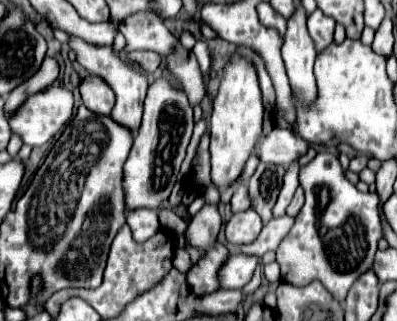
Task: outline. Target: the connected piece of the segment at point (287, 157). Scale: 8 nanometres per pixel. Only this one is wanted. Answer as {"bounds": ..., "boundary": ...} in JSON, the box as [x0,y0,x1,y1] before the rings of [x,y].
{"bounds":[253,128,307,166],"boundary":[[[273,128],[267,136],[261,136],[253,154],[267,164],[289,166],[293,160],[307,152],[307,142],[287,128]]]}

